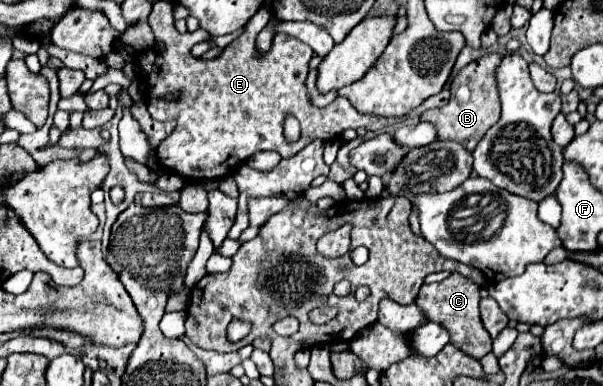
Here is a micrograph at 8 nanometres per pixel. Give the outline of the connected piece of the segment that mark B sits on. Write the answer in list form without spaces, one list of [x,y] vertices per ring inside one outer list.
[[[487,54],[481,60],[475,60],[467,64],[453,80],[451,80],[451,98],[441,108],[431,108],[421,114],[421,120],[435,124],[439,140],[455,140],[465,144],[473,152],[473,148],[479,144],[479,140],[485,136],[485,132],[497,124],[501,116],[501,104],[499,104],[499,92],[497,92],[497,78],[495,72],[501,64],[503,56],[499,54]]]

